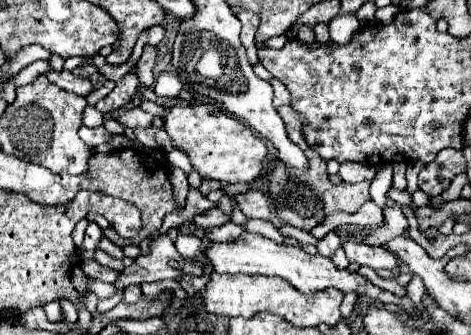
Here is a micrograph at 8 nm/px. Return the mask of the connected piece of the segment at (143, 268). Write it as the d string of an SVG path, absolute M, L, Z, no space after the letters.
M164 234L164 236L158 236L152 244L150 244L150 250L148 254L140 254L130 266L126 266L120 274L118 274L118 280L114 282L114 296L108 298L108 300L100 300L98 302L98 312L108 312L112 310L124 296L124 290L126 286L130 284L142 284L142 282L160 282L160 280L166 280L166 278L174 278L178 280L182 276L182 272L178 272L176 268L172 268L168 262L170 260L184 260L174 242Z

